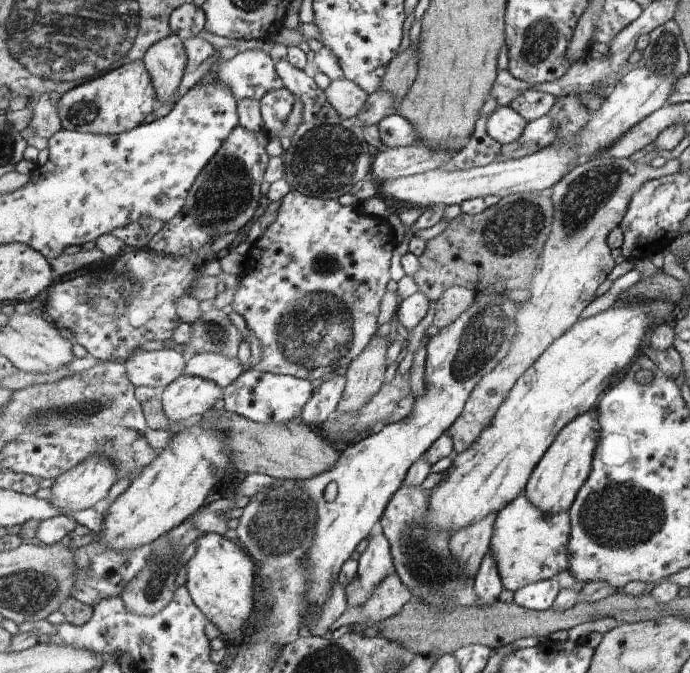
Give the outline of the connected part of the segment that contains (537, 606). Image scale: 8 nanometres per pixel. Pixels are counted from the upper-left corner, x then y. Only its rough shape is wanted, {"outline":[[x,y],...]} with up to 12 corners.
{"outline":[[553,579],[515,592],[514,601],[534,611],[549,610],[561,592]]}

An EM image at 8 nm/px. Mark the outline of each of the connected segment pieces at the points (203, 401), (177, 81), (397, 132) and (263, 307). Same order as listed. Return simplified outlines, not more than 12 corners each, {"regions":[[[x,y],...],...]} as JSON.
{"regions":[[[181,375],[161,391],[171,425],[221,404],[224,388]],[[178,34],[144,58],[159,104],[177,104],[188,58]],[[389,115],[378,124],[388,147],[421,145],[407,118]],[[292,189],[232,308],[255,368],[344,372],[379,334],[386,216]]]}

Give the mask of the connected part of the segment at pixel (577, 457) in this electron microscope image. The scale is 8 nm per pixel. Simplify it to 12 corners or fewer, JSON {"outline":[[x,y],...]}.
{"outline":[[570,422],[535,467],[525,496],[569,512],[590,477],[601,422]]}

